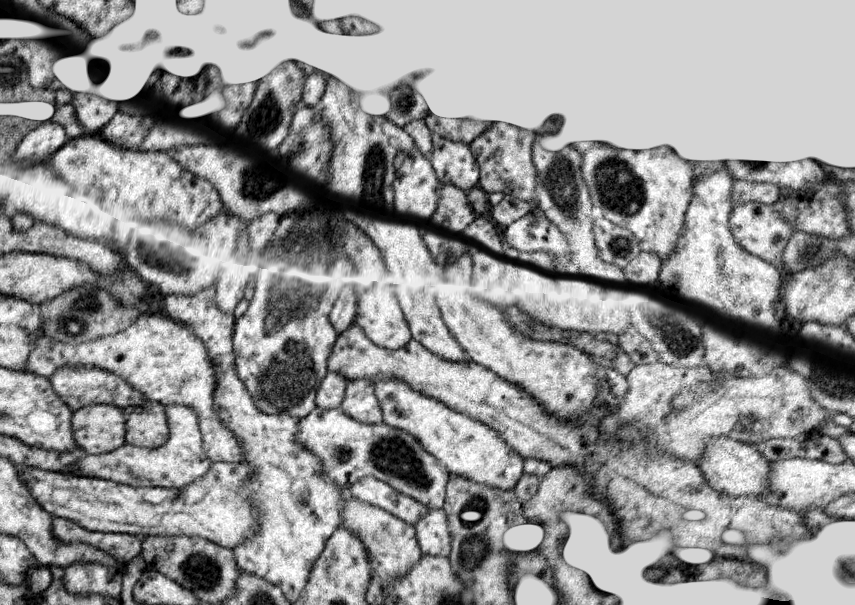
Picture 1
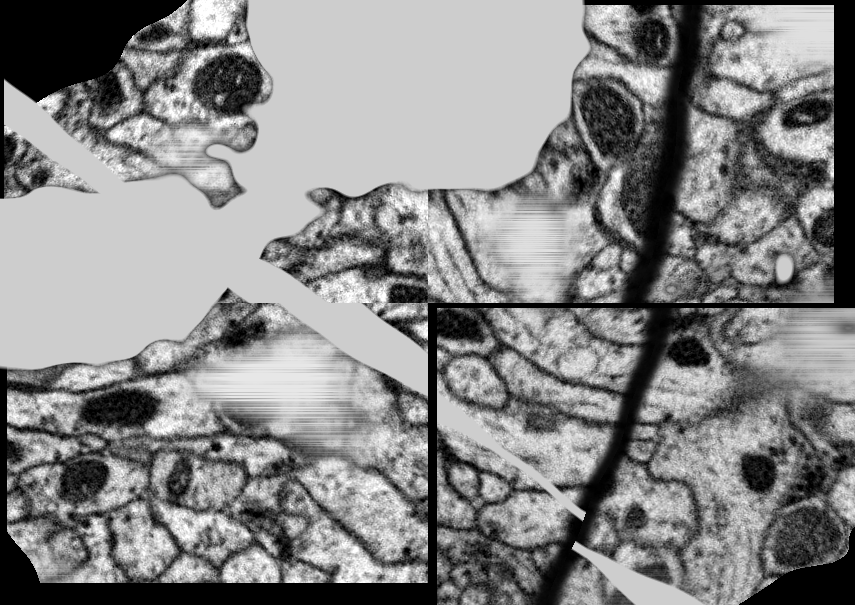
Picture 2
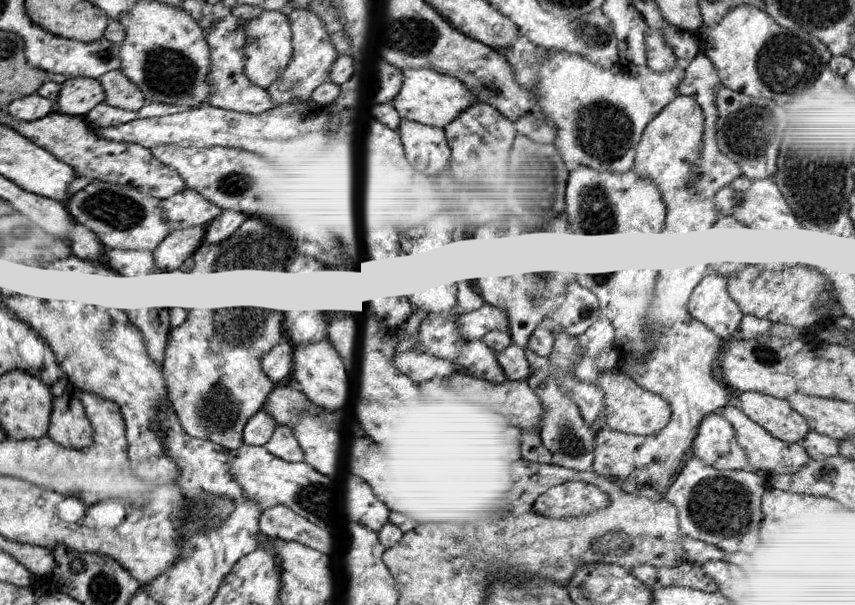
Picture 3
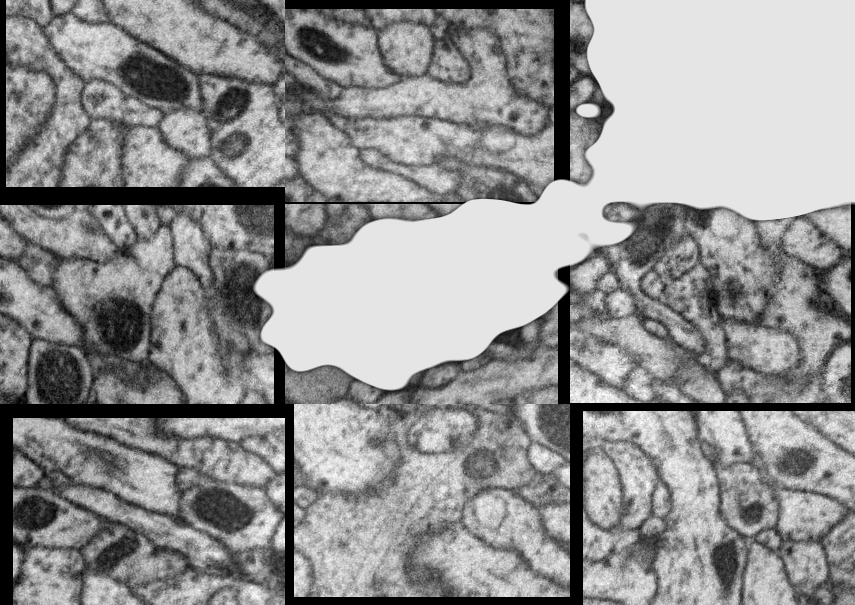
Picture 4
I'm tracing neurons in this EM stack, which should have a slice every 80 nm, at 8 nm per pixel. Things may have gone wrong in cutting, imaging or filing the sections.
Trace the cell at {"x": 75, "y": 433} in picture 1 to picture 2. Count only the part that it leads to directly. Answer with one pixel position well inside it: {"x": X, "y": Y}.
{"x": 254, "y": 578}

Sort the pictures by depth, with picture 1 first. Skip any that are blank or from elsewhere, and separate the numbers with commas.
1, 3, 4, 2

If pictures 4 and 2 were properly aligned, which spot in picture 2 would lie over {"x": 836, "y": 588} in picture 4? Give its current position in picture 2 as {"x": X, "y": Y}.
{"x": 546, "y": 168}

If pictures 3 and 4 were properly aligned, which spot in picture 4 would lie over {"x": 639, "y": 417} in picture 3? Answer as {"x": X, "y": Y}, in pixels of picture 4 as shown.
{"x": 762, "y": 355}

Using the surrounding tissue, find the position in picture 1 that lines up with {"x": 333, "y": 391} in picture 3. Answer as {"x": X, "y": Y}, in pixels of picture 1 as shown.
{"x": 394, "y": 332}

